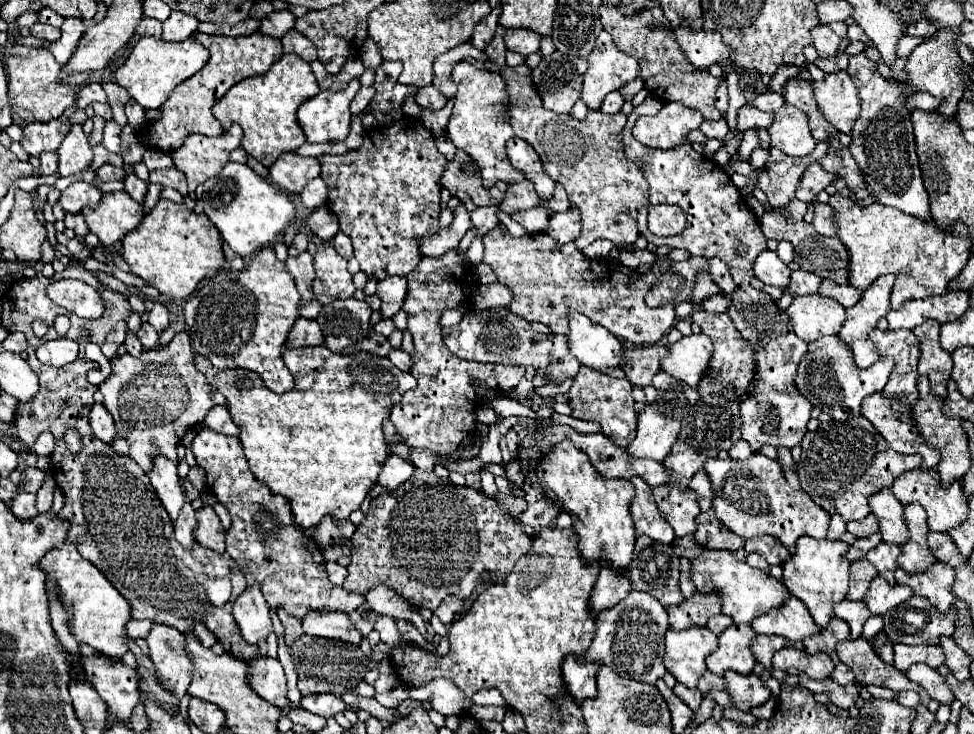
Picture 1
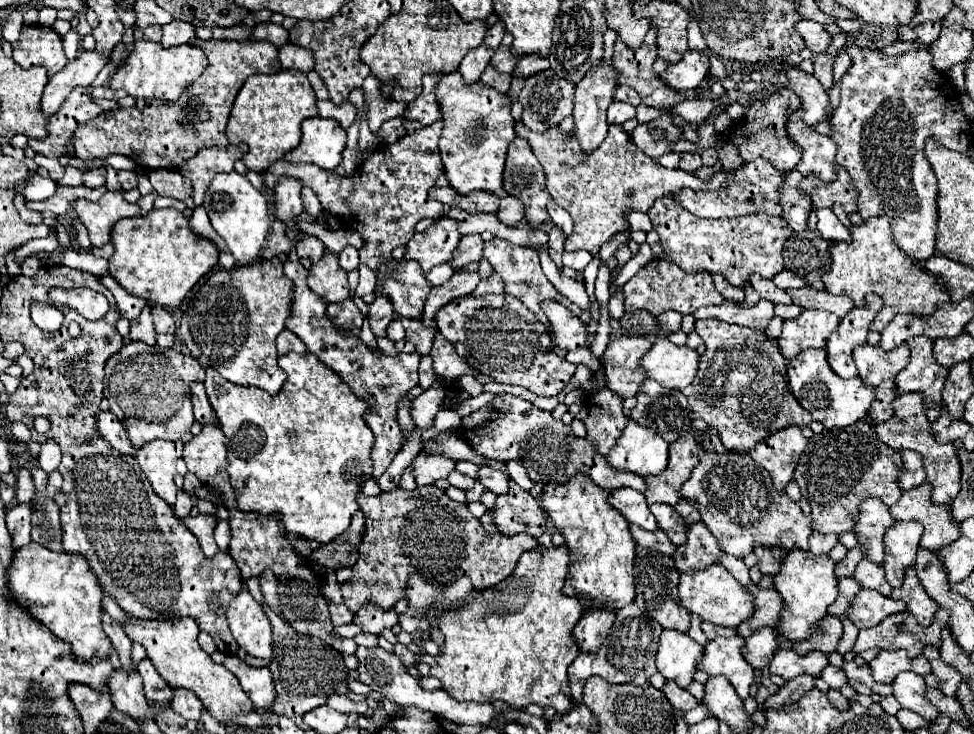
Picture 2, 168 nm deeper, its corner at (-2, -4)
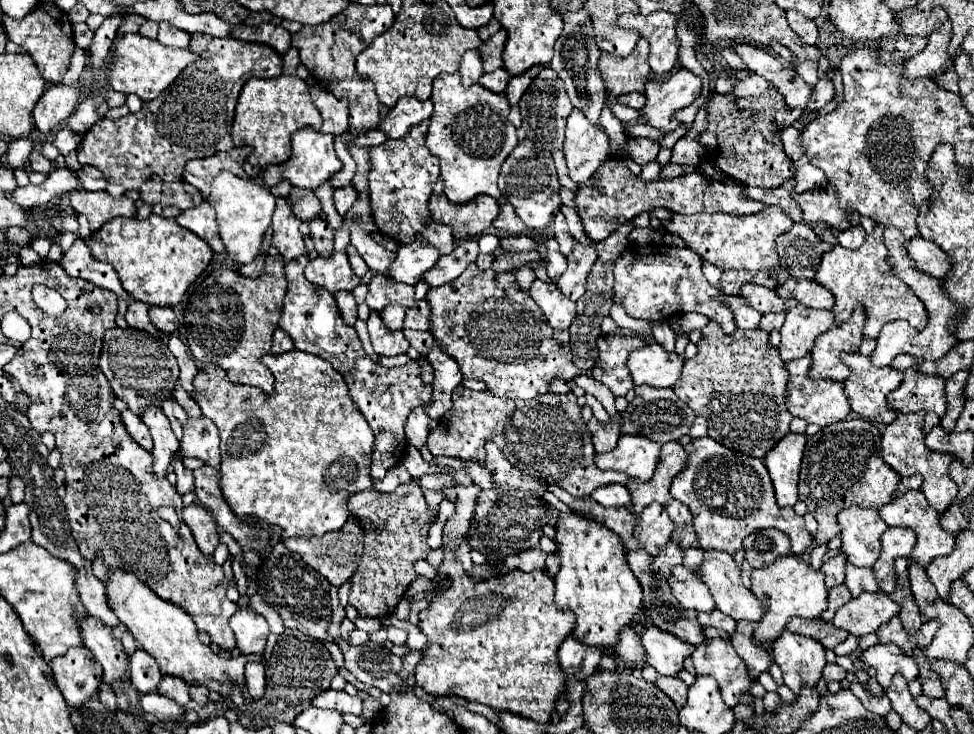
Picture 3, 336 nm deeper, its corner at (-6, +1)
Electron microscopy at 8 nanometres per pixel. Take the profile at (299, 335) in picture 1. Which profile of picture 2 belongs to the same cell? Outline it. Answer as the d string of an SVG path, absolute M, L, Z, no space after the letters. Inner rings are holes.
M284 329L284 331L278 335L278 339L276 339L276 347L278 347L278 355L286 355L288 351L306 353L304 343L302 343L296 335L292 335L292 331L288 331L288 329Z

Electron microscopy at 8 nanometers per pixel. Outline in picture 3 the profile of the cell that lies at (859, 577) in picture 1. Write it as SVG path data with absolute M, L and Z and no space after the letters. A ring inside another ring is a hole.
M842 584L842 586L836 586L836 588L830 588L830 594L828 594L828 608L822 612L822 620L826 620L826 622L830 622L832 618L834 618L834 614L836 614L836 610L842 606L842 604L846 604L848 600L850 600L852 596L848 594L848 588Z

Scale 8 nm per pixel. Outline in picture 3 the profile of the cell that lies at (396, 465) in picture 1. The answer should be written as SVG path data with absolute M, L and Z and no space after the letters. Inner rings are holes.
M458 386L452 394L452 402L454 406L443 416L438 432L434 430L428 436L428 450L432 454L452 454L464 460L478 460L478 452L484 450L484 442L492 440L522 472L542 482L546 480L548 484L558 484L576 498L590 496L592 490L612 482L622 486L628 482L628 476L620 472L604 472L594 466L596 452L592 446L592 436L580 416L580 408L572 392L566 396L546 392L524 402L496 398L488 392L474 392Z

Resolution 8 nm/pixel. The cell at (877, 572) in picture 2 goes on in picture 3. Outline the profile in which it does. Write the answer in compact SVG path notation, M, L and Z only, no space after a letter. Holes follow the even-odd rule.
M846 564L846 582L848 590L852 592L852 596L860 596L862 592L876 592L880 590L880 586L876 586L876 576L872 574L872 568L860 568L860 566L852 566Z

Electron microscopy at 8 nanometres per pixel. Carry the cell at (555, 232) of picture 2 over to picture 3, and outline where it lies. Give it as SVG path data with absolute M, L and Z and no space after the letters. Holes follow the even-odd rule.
M554 236L548 238L544 246L548 248L548 276L558 280L562 276L562 272L566 270L566 256L558 250L558 242Z

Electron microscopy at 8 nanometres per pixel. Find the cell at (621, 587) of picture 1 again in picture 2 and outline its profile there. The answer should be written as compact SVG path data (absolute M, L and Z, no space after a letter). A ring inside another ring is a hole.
M588 611L588 615L582 615L572 629L572 639L580 651L596 653L602 647L612 623L614 611Z

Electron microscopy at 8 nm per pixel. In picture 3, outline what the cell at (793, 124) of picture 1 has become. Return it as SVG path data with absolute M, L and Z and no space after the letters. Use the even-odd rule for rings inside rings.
M750 74L746 78L740 78L740 82L734 86L732 94L720 96L714 94L708 102L708 126L702 134L702 144L708 150L708 158L716 160L718 166L734 180L746 184L746 186L760 186L760 188L774 188L786 182L796 174L796 166L790 158L784 154L781 133L776 132L778 126L786 128L799 120L804 110L802 108L790 108L784 98L780 98L780 92L764 78Z

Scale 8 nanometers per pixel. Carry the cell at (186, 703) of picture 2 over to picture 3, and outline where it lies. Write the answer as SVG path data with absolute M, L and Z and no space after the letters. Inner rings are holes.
M164 676L160 686L158 686L158 692L176 700L178 704L188 704L190 702L190 694L188 694L188 684L182 680L182 678L172 678L172 676Z

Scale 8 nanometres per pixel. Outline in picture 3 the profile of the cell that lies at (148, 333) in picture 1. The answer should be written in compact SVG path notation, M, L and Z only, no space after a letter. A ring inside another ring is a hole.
M130 302L130 304L128 304L126 322L128 322L128 326L132 326L132 328L136 328L136 330L152 332L152 334L164 338L164 334L152 326L152 320L148 318L148 304L144 304L144 302Z

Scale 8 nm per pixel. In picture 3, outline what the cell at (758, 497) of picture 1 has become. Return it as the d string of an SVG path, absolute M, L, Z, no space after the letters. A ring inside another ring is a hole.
M710 436L696 438L684 448L690 464L674 478L670 494L690 508L698 544L704 550L720 550L734 556L742 548L744 538L752 534L752 530L762 528L776 528L784 532L792 540L794 554L804 554L804 550L814 546L814 536L806 530L804 518L792 508L778 506L774 486L762 460L728 450Z

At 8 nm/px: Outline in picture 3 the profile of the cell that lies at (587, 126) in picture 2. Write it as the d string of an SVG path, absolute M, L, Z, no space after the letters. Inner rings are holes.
M572 110L566 126L564 156L570 178L580 184L598 170L598 166L610 156L608 136L602 128L592 126L582 110Z

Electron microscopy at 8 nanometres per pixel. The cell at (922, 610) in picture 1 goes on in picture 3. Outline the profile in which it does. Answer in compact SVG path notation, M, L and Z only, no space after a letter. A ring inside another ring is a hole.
M894 616L890 622L880 626L880 630L876 630L876 634L882 644L896 644L908 656L913 654L914 648L920 647L916 644L916 634L908 634L898 616Z

